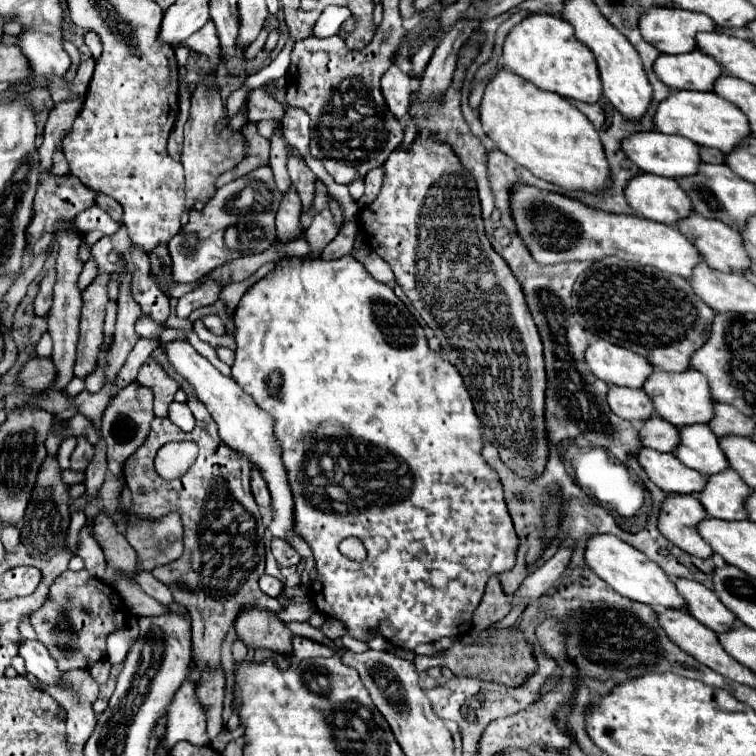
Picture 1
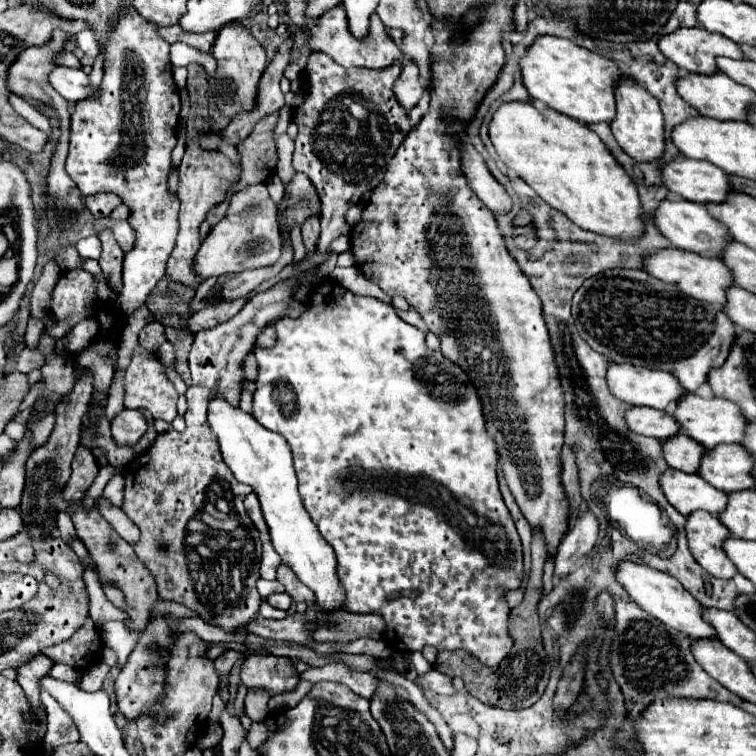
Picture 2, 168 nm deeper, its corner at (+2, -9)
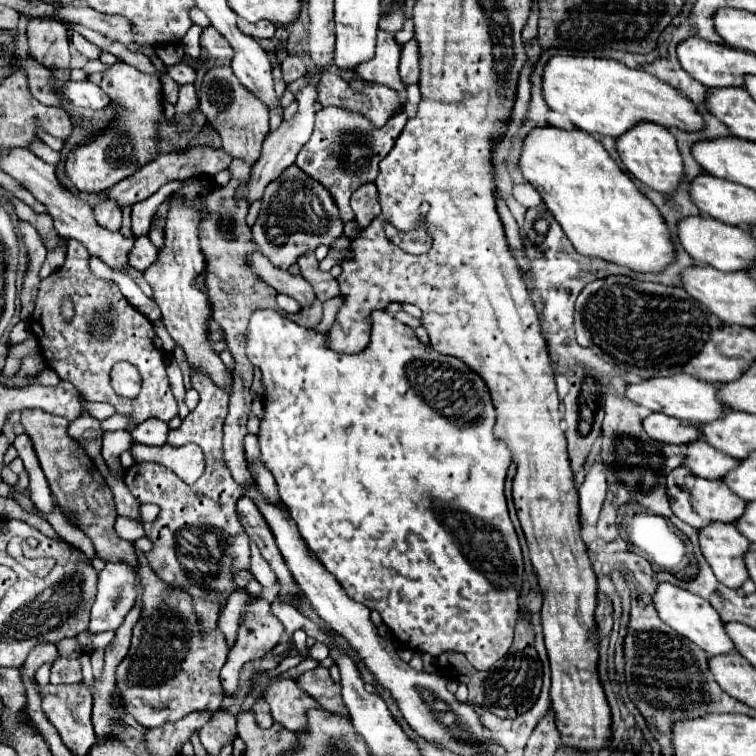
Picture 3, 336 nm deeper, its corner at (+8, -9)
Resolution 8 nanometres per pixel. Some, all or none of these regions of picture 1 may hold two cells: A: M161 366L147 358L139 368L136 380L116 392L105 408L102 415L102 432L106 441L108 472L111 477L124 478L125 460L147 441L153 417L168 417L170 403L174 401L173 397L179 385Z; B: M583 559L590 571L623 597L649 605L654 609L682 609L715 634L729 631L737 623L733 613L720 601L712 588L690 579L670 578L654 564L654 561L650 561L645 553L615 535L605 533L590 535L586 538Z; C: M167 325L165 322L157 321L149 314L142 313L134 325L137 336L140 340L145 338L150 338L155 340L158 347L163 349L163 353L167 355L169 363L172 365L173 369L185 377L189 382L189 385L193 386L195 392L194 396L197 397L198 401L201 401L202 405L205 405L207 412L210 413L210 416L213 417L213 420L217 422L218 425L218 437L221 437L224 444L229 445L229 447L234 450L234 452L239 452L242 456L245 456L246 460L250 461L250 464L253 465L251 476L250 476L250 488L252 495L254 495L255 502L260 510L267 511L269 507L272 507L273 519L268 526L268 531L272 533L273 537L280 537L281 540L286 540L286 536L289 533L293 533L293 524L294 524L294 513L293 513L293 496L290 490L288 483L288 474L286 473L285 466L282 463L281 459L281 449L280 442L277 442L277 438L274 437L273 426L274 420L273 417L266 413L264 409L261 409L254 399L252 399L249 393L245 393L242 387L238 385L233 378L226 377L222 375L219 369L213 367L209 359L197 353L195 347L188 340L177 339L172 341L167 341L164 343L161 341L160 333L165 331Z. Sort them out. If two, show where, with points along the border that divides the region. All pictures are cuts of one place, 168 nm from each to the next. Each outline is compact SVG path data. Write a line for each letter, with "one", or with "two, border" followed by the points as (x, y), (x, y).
A: two, border (136, 379), (139, 383), (152, 390), (152, 410), (156, 416)
B: two, border (674, 579), (676, 590), (684, 600), (684, 609)
C: two, border (253, 467), (264, 478), (269, 492), (270, 505)

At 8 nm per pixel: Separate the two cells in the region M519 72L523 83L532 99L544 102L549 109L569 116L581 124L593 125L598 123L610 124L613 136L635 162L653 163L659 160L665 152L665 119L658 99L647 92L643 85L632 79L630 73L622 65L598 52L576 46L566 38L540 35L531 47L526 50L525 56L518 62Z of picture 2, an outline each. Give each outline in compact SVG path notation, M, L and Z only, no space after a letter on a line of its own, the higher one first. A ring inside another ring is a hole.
M540 35L531 47L526 50L525 56L518 62L519 72L522 75L523 83L532 99L544 102L549 109L560 112L564 116L569 116L581 124L593 125L598 123L611 124L616 118L616 88L624 79L632 80L632 77L622 65L611 60L598 52L593 52L587 48L576 46L571 40L566 38L556 38L556 36Z
M635 79L621 81L615 94L617 112L615 120L610 124L615 140L635 162L656 162L665 152L665 119L658 99Z

